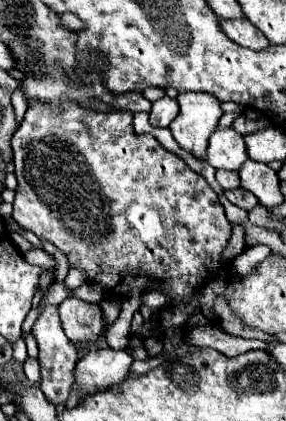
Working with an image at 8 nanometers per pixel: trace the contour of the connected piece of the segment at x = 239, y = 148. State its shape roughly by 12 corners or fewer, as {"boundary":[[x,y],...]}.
{"boundary":[[214,129],[206,161],[238,171],[248,159],[244,137]]}

